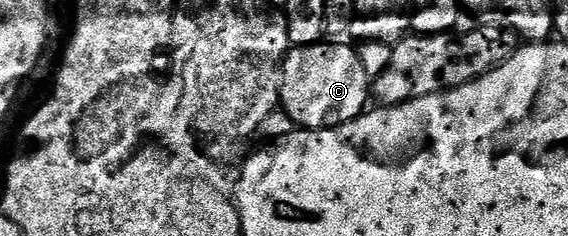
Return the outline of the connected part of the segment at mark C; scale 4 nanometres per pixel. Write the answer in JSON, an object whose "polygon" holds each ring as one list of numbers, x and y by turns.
{"polygon":[[342,42,300,44,291,47,282,61,282,108,299,129,334,128,356,120,367,111,372,78,360,66,353,47]]}

